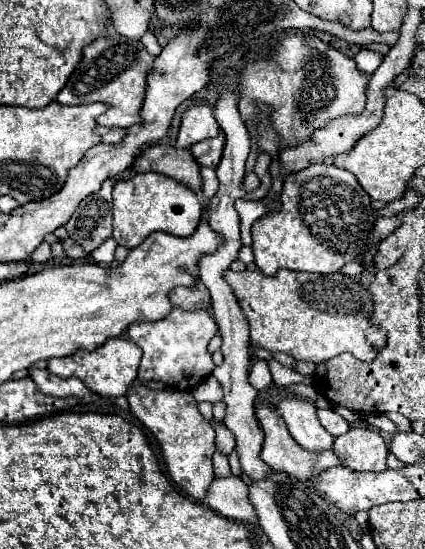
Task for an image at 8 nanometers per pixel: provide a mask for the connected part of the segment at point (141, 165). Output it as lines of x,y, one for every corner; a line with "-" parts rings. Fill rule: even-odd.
152,145
134,159
132,169
138,173
164,173
194,191
200,189
200,165
192,159
188,149
178,149
172,145

